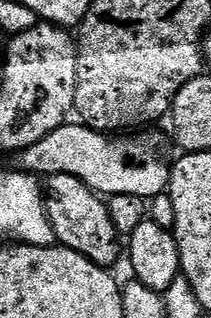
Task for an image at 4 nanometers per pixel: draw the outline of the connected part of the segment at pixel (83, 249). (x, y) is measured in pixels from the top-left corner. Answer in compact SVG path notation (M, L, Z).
M54 175L47 178L42 185L44 197L44 209L48 212L48 222L54 231L57 242L63 248L70 251L78 251L78 255L82 255L86 259L90 259L90 263L102 266L103 269L111 270L112 264L122 257L122 235L114 227L114 219L110 219L110 211L108 210L108 202L99 193L95 193L90 187L86 187L86 183L82 183L82 179L78 179L74 175Z

